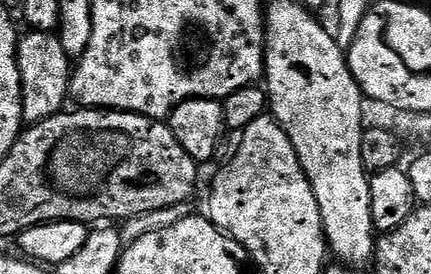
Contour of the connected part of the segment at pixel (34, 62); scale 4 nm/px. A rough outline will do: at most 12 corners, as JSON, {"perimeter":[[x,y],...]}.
{"perimeter":[[56,34],[19,39],[25,123],[65,109],[73,63]]}

